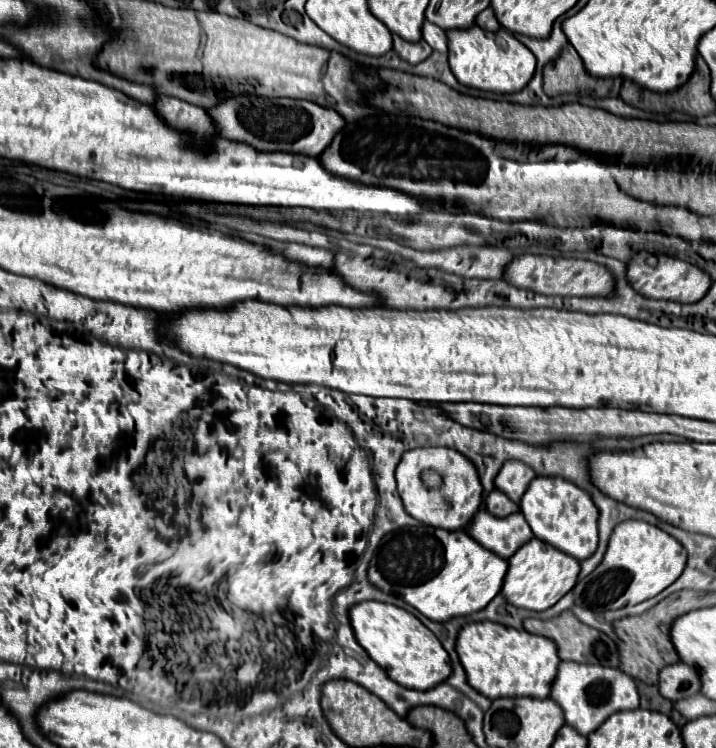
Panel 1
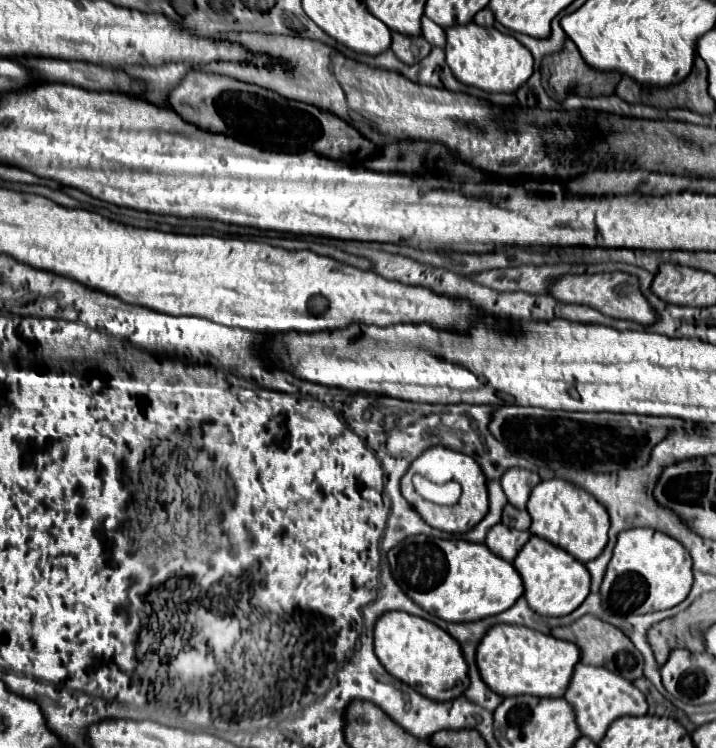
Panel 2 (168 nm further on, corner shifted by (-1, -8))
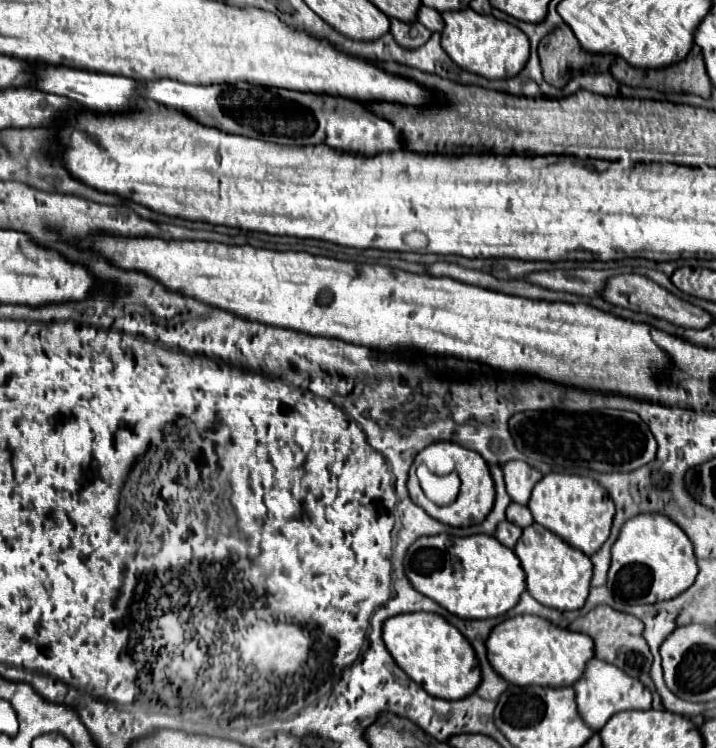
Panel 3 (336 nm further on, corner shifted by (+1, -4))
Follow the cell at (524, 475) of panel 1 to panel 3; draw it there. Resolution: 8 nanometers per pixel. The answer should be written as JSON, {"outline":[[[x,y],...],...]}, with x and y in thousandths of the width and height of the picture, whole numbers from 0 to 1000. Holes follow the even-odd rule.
{"outline":[[[728,615],[708,618],[703,623],[703,634],[705,634],[705,647],[708,647],[708,658],[711,658],[714,668],[725,671],[725,674],[736,674],[744,650],[758,636],[756,631],[750,631],[747,626],[742,626],[739,620],[733,620]]]}

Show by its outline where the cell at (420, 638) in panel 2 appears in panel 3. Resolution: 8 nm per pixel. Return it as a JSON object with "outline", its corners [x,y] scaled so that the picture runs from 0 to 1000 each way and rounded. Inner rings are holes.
{"outline":[[[602,818],[554,821],[535,832],[535,858],[554,890],[596,928],[616,936],[644,936],[663,925],[672,896],[652,853],[619,824]]]}

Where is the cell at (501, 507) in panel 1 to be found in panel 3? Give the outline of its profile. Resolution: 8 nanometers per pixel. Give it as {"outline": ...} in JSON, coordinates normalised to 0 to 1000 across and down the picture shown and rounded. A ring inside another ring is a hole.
{"outline":[[[714,671],[711,679],[708,679],[708,695],[716,698],[719,703],[725,703],[725,706],[736,706],[736,703],[744,701],[744,690],[742,690],[739,679],[719,674],[719,671]]]}

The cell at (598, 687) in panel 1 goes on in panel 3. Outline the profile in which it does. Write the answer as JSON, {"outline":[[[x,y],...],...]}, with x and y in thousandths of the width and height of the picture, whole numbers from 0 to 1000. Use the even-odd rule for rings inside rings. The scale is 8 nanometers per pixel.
{"outline":[[[825,880],[820,885],[814,904],[800,914],[800,920],[806,928],[809,955],[828,979],[837,979],[848,968],[848,963],[867,949],[906,949],[909,947],[909,925],[890,906],[881,906],[862,890],[834,882],[834,880]]]}

